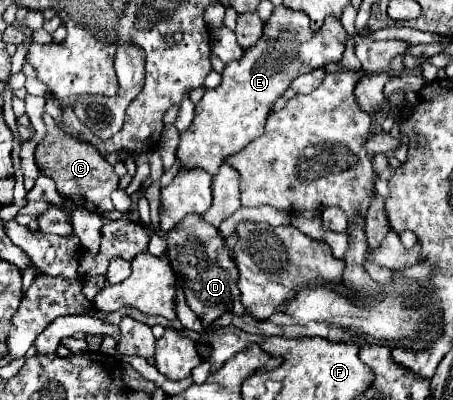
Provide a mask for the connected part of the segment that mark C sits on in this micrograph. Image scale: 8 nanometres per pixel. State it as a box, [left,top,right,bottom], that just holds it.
[35,115,119,213]

